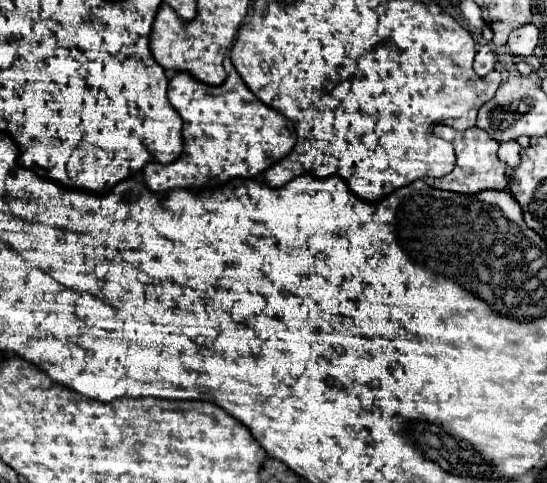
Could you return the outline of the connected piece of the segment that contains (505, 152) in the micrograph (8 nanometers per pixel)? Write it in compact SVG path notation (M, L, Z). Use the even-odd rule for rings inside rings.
M515 140L501 142L499 158L503 158L503 162L509 162L509 168L515 168L519 164L519 150L521 150L521 146Z

